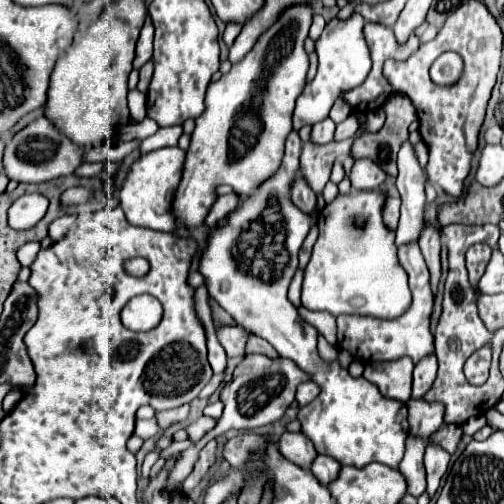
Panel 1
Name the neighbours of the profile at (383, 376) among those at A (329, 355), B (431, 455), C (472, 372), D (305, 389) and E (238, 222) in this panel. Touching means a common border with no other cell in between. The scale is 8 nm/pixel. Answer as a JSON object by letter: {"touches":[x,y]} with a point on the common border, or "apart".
{"A":"apart","B":"apart","C":"apart","D":"apart","E":{"touches":[381,392]}}

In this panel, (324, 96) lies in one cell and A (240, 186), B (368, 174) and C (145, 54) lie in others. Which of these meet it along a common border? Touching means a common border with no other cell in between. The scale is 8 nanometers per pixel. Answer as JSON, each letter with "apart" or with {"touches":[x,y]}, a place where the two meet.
{"A":{"touches":[294,106]},"B":"apart","C":"apart"}

